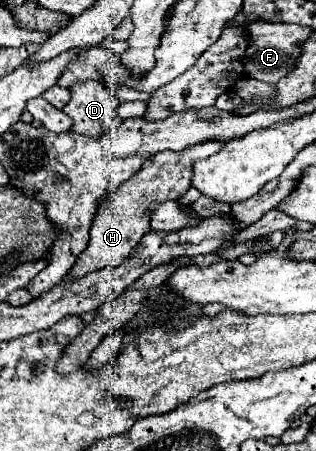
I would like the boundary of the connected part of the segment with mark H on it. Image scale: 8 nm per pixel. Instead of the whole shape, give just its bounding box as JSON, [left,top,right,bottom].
[70,141,224,279]

